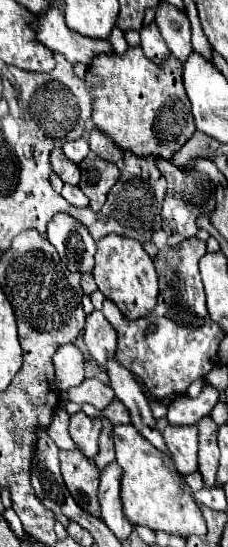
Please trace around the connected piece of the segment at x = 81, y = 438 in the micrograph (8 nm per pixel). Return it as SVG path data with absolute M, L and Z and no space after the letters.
M76 413L70 417L70 437L74 439L76 447L94 461L94 455L98 455L98 437L100 437L100 419L92 419L86 413Z

